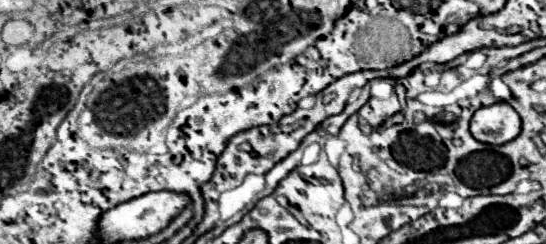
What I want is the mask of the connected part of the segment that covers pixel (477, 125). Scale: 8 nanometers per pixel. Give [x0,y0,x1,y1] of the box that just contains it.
[470,103,520,145]

